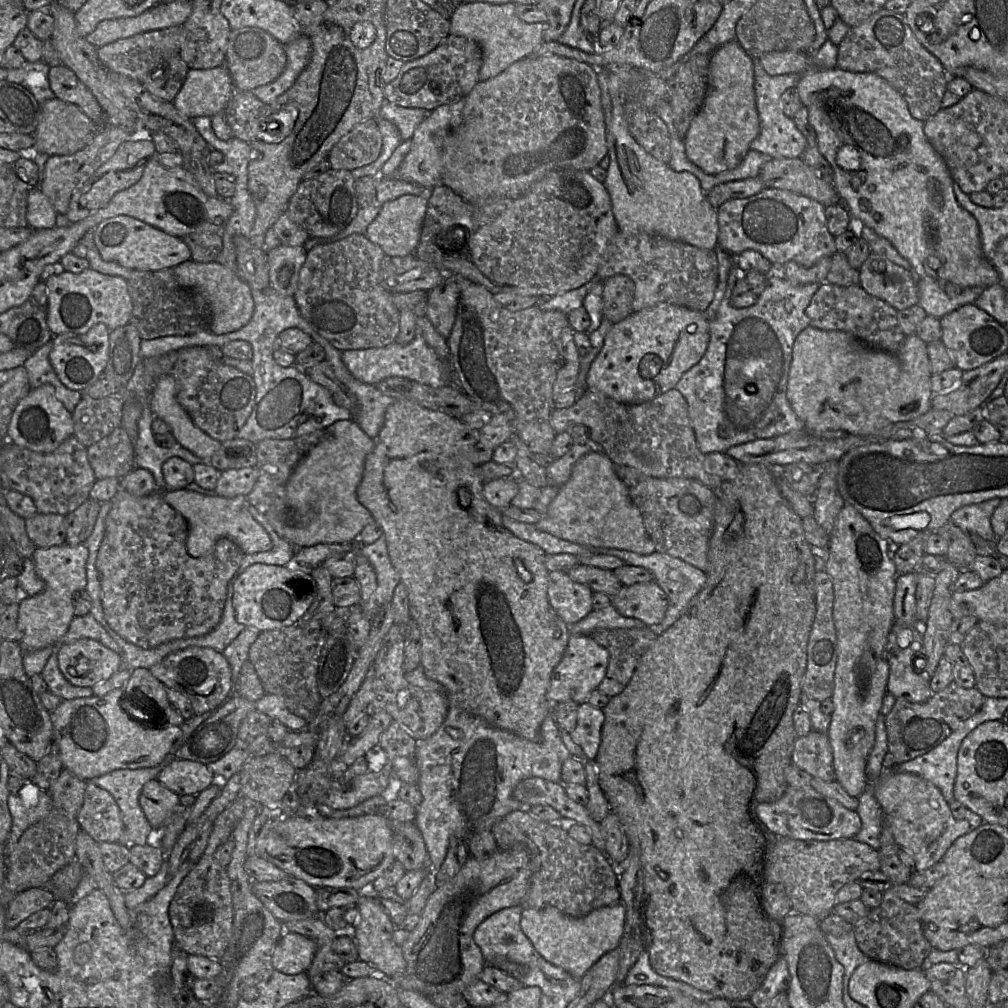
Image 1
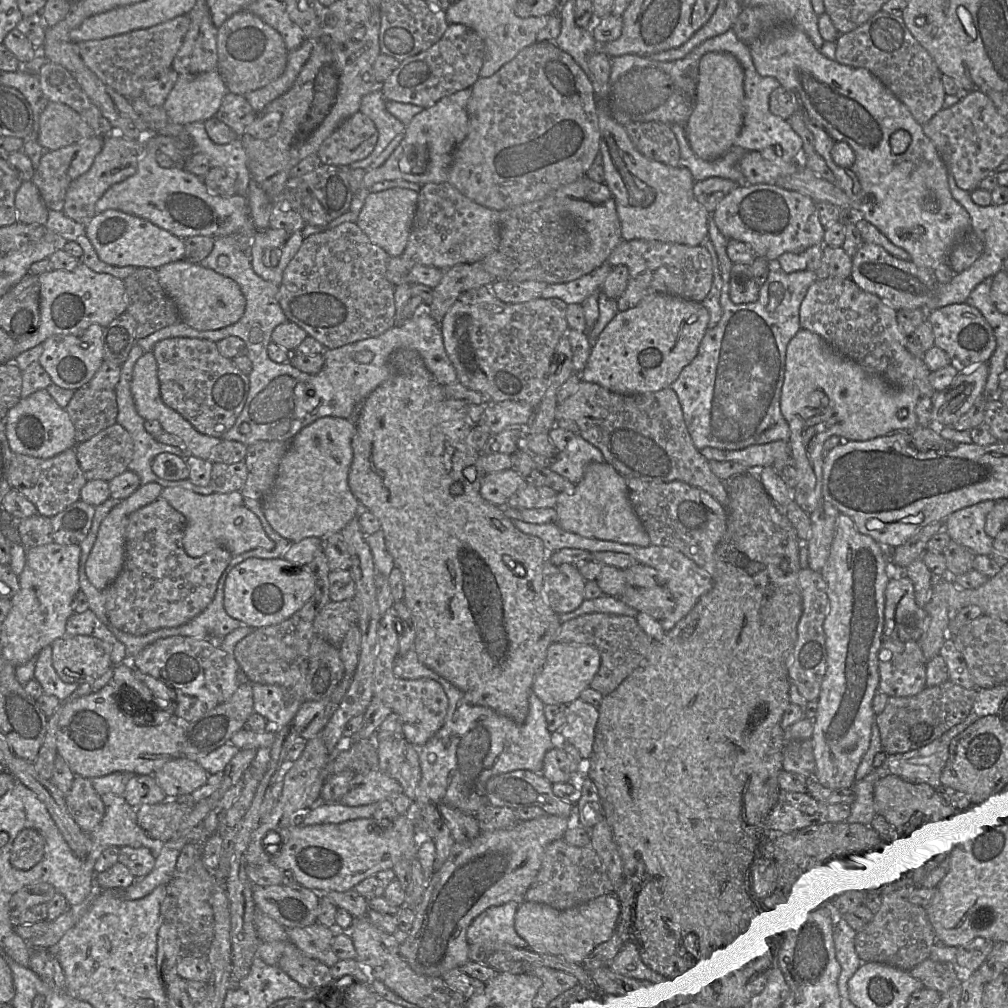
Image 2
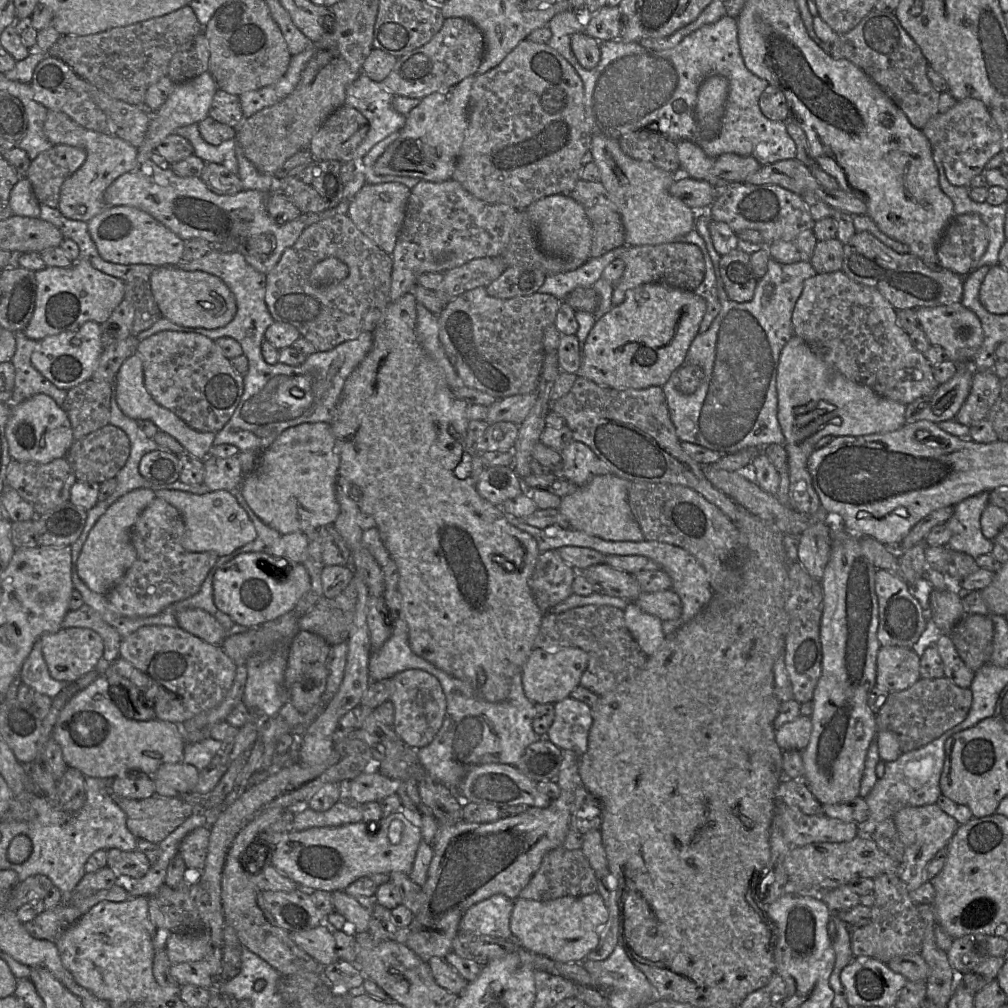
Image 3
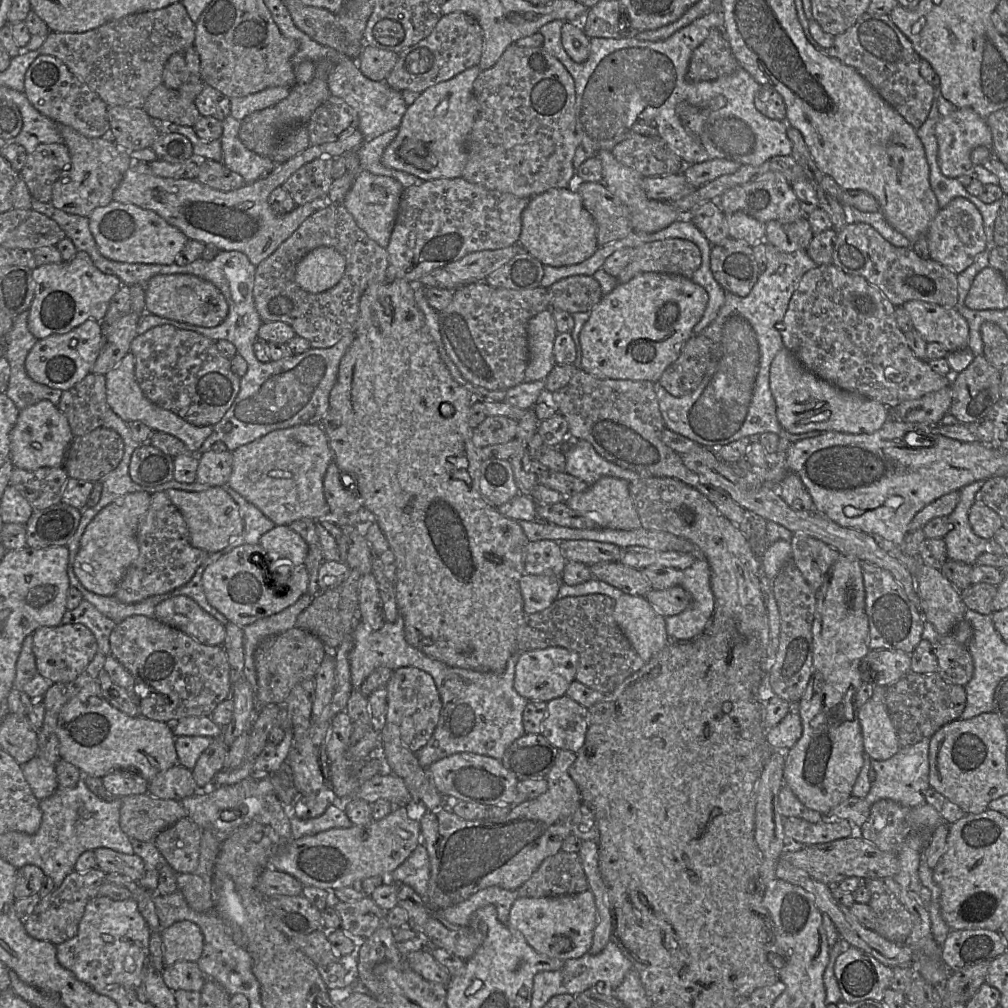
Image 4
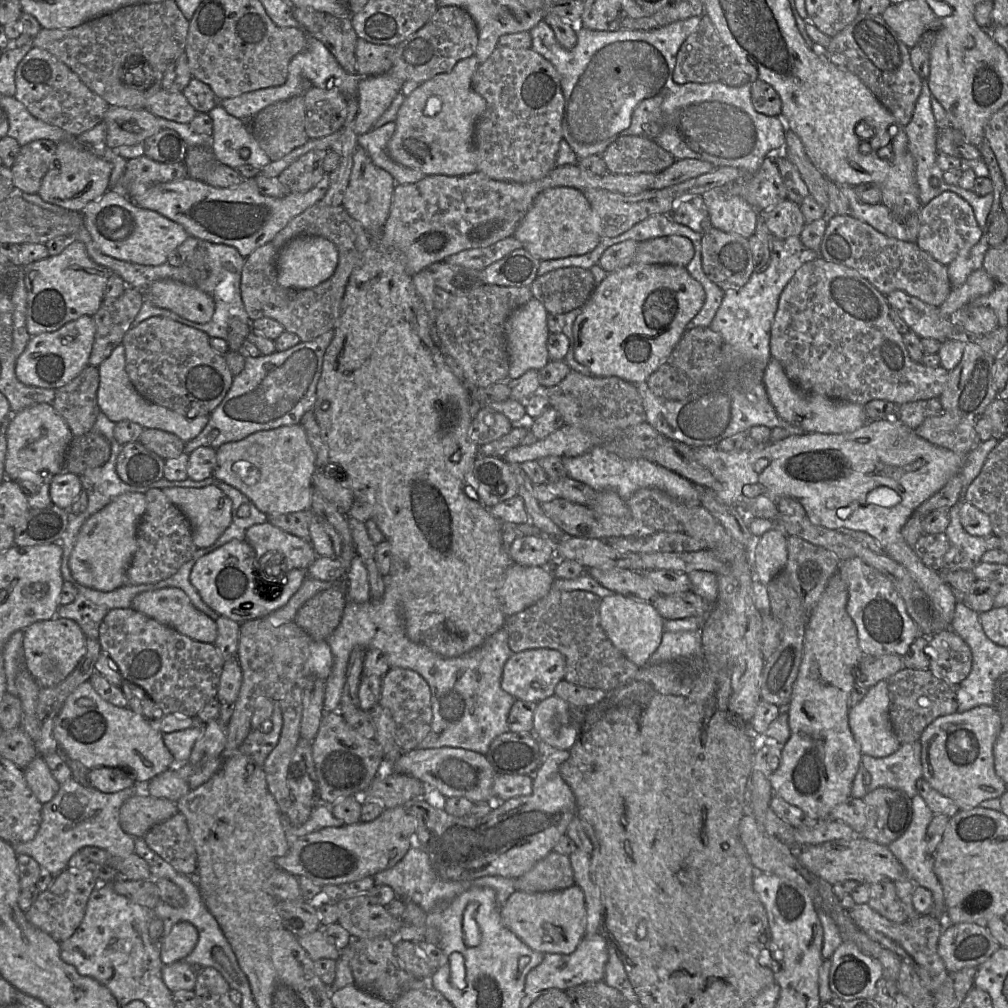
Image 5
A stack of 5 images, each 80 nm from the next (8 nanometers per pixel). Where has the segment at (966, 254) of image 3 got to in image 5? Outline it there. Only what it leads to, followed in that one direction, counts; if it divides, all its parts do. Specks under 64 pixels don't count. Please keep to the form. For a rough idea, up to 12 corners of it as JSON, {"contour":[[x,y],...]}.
{"contour":[[943,192],[919,211],[916,244],[947,266],[983,235],[971,205]]}

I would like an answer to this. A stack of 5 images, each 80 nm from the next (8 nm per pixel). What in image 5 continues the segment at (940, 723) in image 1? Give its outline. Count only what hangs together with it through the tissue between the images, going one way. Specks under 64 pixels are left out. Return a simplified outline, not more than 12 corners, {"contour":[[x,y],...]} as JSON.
{"contour":[[904,667],[886,682],[901,745],[957,712],[957,685]]}

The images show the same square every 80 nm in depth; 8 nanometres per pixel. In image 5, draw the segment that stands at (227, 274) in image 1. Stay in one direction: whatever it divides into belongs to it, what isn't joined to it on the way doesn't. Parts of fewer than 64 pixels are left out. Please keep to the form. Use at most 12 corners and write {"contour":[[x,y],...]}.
{"contour":[[156,280],[143,293],[153,305],[208,323],[212,296],[176,280]]}

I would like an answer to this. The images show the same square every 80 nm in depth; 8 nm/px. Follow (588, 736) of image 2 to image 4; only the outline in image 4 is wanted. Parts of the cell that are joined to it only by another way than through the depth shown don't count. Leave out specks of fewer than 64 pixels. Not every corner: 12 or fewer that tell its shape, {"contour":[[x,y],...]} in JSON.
{"contour":[[564,695],[547,702],[541,732],[557,749],[577,754],[588,709]]}

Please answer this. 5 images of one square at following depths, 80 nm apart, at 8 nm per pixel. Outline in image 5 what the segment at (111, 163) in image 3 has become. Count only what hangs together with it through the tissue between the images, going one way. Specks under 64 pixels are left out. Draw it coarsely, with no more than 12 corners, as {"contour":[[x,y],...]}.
{"contour":[[57,143],[38,195],[82,212],[112,165],[90,146]]}

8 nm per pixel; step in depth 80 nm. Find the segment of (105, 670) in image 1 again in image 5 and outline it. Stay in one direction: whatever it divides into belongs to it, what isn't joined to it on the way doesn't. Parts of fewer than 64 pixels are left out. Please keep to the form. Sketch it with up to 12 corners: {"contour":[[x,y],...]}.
{"contour":[[71,619],[22,632],[26,668],[41,688],[63,681],[86,651]]}

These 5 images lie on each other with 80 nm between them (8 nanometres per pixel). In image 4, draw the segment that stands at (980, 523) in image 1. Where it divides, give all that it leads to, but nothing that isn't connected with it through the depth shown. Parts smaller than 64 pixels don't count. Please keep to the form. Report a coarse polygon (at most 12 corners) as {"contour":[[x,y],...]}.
{"contour":[[983,481],[960,490],[948,516],[947,559],[976,565],[989,540],[976,535],[969,511]]}

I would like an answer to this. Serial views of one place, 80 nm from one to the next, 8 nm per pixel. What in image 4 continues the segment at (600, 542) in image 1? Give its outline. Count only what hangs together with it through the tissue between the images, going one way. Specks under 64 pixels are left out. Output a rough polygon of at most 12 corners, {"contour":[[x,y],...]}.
{"contour":[[604,476],[564,498],[598,528],[641,527],[629,482]]}

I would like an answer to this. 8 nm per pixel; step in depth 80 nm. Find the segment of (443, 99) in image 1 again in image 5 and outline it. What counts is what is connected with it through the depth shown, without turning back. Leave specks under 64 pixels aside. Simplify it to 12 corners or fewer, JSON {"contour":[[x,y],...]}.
{"contour":[[438,7],[396,47],[389,74],[421,84],[473,56],[465,9]]}

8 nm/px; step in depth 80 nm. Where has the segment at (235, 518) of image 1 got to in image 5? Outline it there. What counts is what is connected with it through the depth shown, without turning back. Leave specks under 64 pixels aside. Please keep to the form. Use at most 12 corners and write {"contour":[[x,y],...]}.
{"contour":[[214,485],[162,491],[188,519],[197,548],[231,523],[232,502]]}

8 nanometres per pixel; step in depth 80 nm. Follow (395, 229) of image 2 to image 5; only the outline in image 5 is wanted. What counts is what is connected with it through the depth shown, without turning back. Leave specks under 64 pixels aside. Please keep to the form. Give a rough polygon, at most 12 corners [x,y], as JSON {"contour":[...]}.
{"contour":[[357,146],[342,205],[374,239],[388,219],[393,177]]}

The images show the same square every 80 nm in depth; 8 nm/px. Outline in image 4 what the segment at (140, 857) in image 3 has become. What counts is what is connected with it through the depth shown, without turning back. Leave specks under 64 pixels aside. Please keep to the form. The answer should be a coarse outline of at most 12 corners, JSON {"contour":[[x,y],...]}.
{"contour":[[94,850],[97,868],[139,882],[146,865],[136,854]]}

